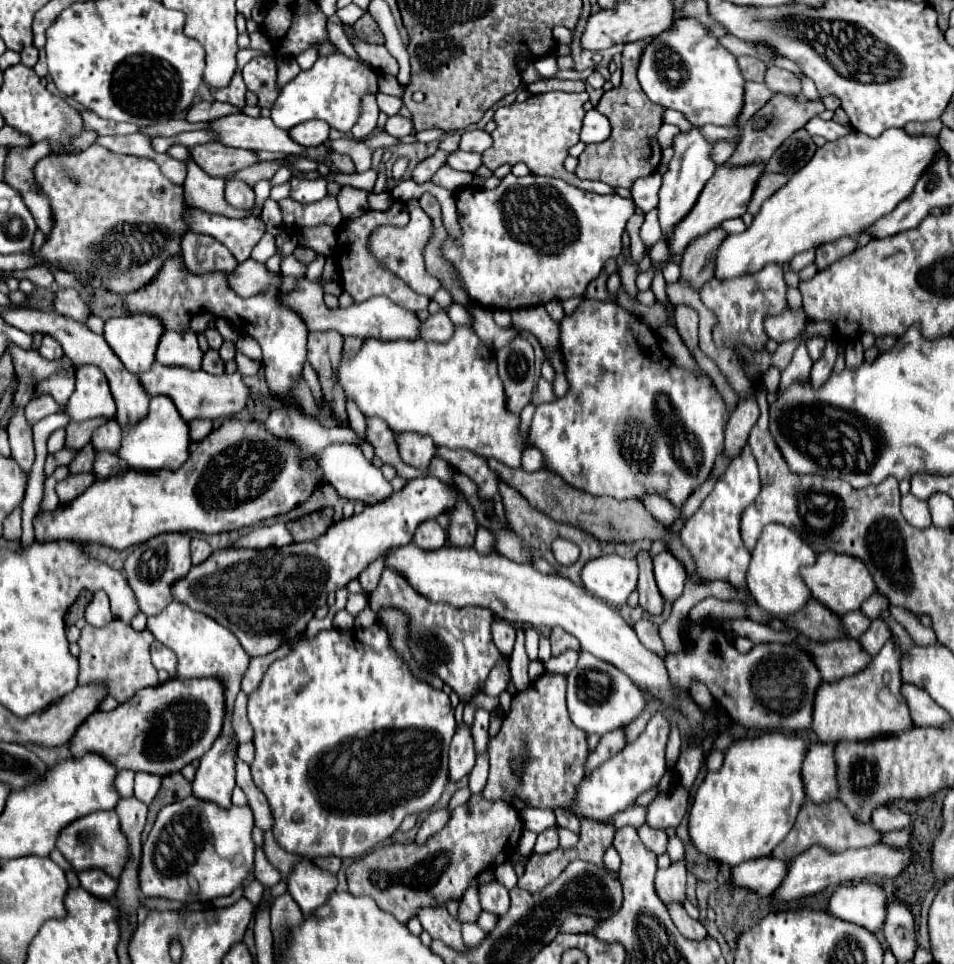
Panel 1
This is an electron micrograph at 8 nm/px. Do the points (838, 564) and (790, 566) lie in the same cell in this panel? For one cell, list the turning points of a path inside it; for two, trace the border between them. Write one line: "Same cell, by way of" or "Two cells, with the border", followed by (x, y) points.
Two cells, with the border (812, 598), (813, 593), (800, 575), (800, 569), (805, 566), (814, 565), (817, 554)

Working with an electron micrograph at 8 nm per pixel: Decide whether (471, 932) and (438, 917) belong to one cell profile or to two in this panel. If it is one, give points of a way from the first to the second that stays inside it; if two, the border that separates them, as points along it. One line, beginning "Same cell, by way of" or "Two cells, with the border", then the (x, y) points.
Two cells, with the border (459, 920), (461, 934), (465, 945)

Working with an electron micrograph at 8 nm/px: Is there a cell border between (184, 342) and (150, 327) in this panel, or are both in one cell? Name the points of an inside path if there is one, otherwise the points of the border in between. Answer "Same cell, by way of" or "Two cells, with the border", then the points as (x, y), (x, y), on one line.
Two cells, with the border (156, 362), (156, 351), (158, 350), (158, 345), (160, 344), (160, 337), (163, 337), (165, 330)

